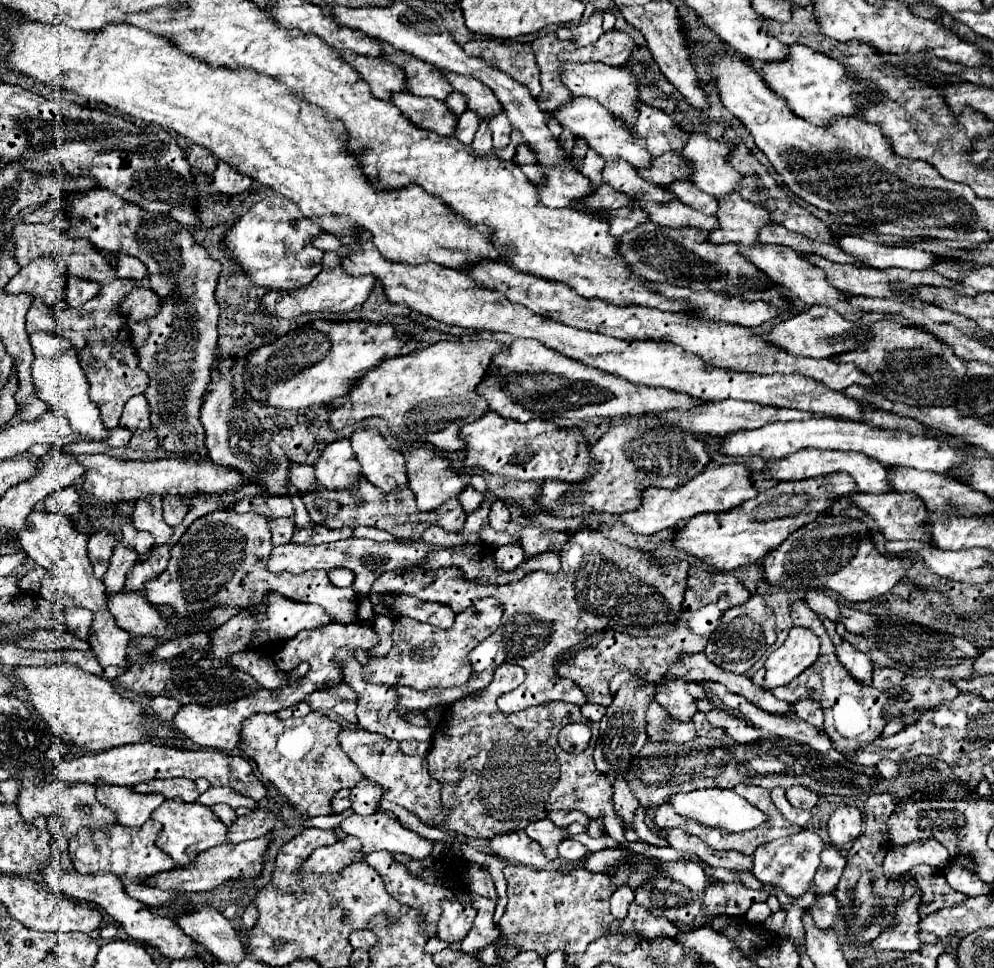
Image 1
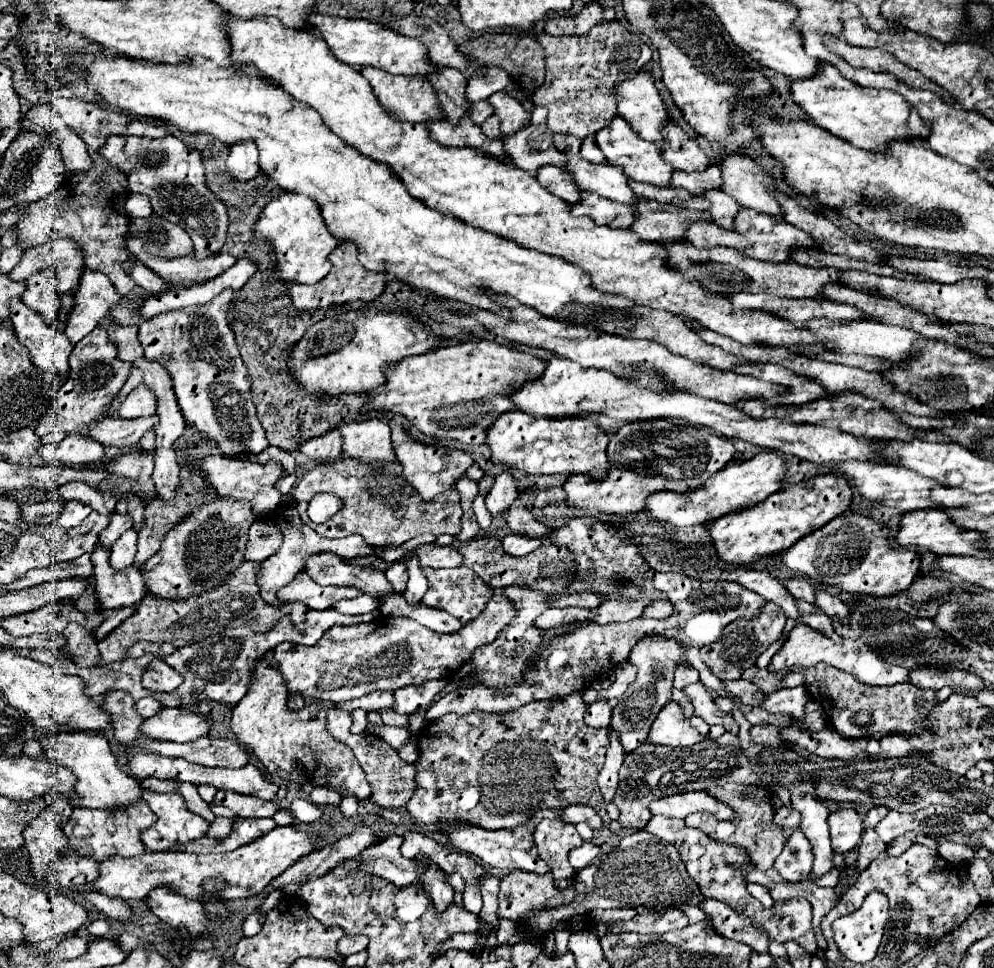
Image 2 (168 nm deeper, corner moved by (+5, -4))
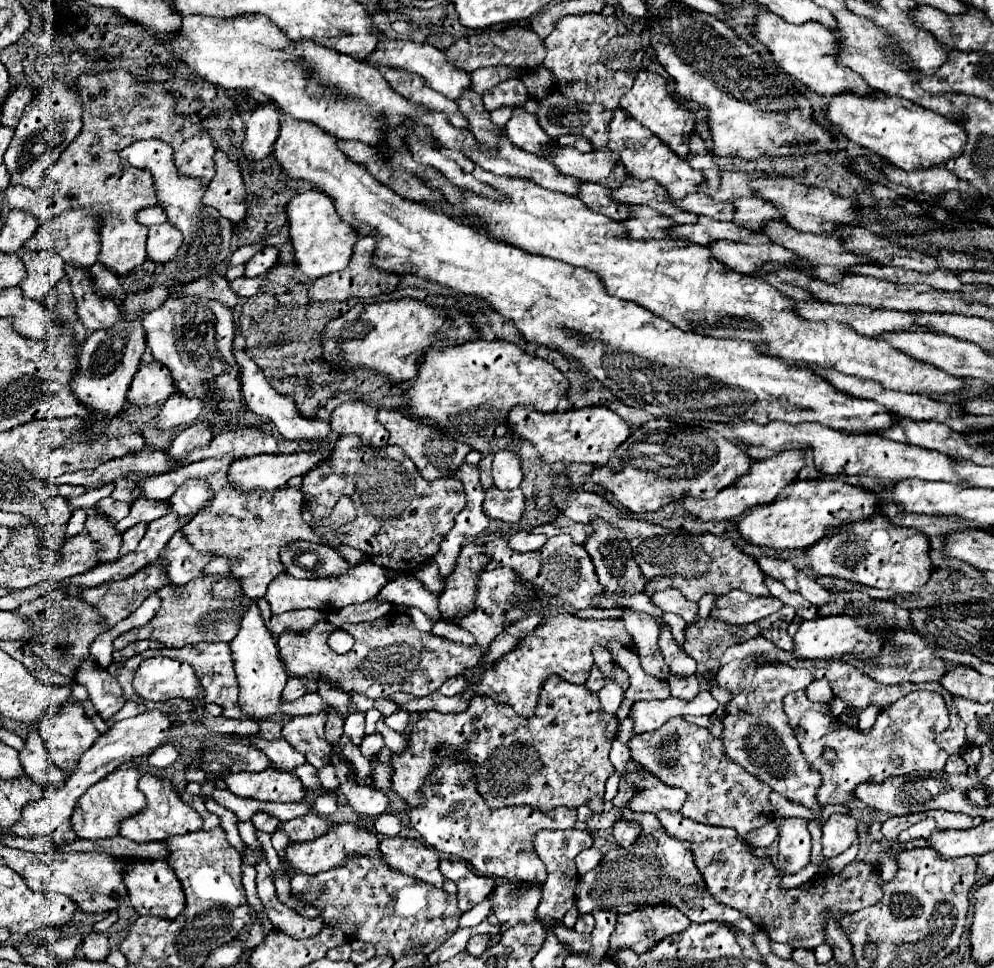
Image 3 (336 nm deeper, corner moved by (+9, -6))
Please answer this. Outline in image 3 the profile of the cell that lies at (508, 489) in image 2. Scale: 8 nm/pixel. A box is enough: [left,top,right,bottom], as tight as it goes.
[493,452,521,490]

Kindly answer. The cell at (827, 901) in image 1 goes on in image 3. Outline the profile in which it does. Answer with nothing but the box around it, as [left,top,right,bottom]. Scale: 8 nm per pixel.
[657,812,881,950]

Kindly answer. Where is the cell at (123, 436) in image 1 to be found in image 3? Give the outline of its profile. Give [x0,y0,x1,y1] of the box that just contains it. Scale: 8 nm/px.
[155,396,203,430]

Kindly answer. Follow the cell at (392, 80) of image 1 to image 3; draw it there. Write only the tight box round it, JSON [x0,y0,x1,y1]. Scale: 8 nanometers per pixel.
[383,68,467,128]

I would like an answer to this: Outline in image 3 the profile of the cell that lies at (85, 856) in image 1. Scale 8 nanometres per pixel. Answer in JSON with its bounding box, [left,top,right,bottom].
[71,762,145,840]

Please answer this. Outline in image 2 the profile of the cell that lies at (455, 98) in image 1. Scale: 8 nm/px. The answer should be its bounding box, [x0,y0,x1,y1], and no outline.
[467,66,511,102]

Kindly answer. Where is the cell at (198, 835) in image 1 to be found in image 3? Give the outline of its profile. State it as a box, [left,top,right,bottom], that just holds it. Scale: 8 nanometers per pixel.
[121,774,203,842]

